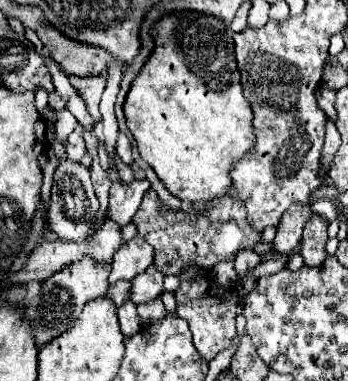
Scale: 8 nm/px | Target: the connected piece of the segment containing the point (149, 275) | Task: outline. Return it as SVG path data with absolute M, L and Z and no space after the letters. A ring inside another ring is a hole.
M149 266L141 276L133 278L131 290L129 290L129 300L135 304L143 304L153 300L163 292L163 274L157 274L153 266Z

